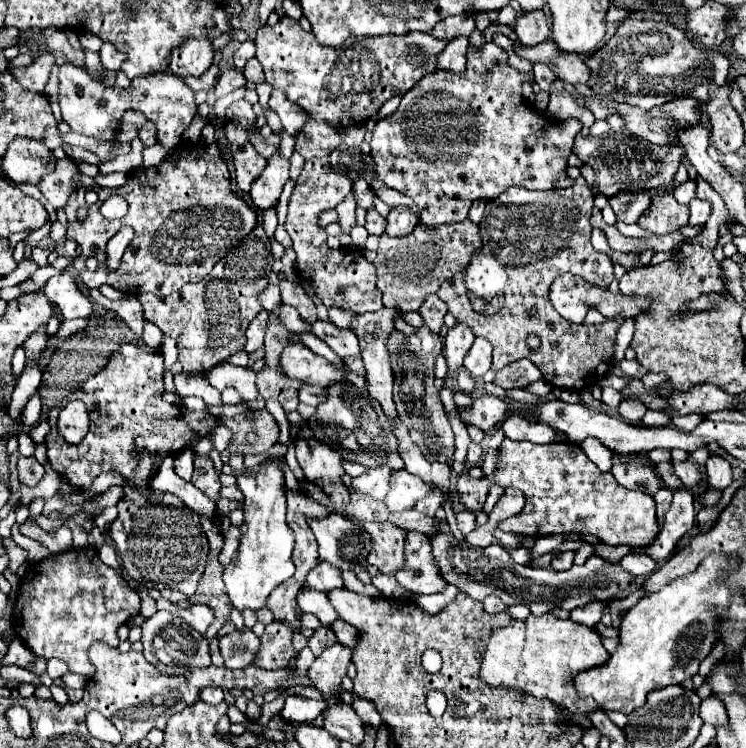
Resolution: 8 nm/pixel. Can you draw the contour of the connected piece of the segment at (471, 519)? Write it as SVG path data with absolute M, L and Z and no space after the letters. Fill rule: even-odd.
M462 510L462 512L456 514L456 524L458 524L458 530L466 536L476 526L476 514L474 512L468 512L468 510Z

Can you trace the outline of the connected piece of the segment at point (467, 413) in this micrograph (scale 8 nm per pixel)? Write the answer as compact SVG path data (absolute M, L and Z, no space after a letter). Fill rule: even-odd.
M482 396L470 408L458 410L464 424L474 424L484 432L492 432L494 426L506 418L506 412L506 402L494 396Z

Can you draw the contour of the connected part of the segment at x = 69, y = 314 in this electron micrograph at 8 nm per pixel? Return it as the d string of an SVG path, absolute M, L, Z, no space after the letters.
M72 272L58 274L48 280L44 294L50 302L58 304L64 318L88 318L92 314L92 302L82 288L82 284L72 276Z

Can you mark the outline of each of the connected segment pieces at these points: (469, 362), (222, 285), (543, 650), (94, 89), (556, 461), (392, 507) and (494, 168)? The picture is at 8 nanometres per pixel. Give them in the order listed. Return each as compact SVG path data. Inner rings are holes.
M476 338L468 356L464 358L464 368L474 376L484 376L490 370L492 362L492 346L486 338Z
M258 226L238 244L236 250L220 258L204 280L186 284L180 292L170 296L138 296L144 308L144 318L154 322L166 336L172 336L178 342L178 360L184 372L206 374L216 364L222 364L228 356L242 350L244 332L252 318L262 310L258 296L268 286L266 274L270 274L272 262L274 256L270 252L270 240L264 228Z
M530 614L526 622L514 620L510 626L492 632L482 656L480 678L492 686L512 686L532 694L534 698L548 698L550 702L566 708L574 718L588 720L592 712L602 708L592 698L578 696L574 676L606 664L608 658L610 654L602 646L596 630L572 624L572 620L558 620L552 614Z
M70 62L60 66L58 72L58 102L62 110L62 118L70 124L70 128L84 136L94 136L98 140L112 140L120 128L122 112L126 110L138 110L148 120L160 122L158 134L160 144L166 148L174 148L182 140L182 132L188 128L196 114L196 102L192 90L173 74L152 74L152 76L140 76L132 80L130 88L108 88L94 80L90 80L88 74L84 74L82 68L72 66ZM70 76L76 76L70 80Z
M504 438L498 450L498 462L508 462L508 488L522 490L526 504L524 514L518 514L510 518L508 530L514 534L532 536L534 528L538 530L538 536L550 536L550 534L564 534L564 532L580 532L580 534L596 534L604 544L608 546L648 546L658 530L656 522L656 510L654 510L654 498L646 492L632 492L620 486L612 472L600 472L584 452L580 452L578 444L562 442L562 444L532 444L532 442L514 442L510 438Z
M394 470L392 472L392 488L390 496L386 496L386 506L390 512L402 512L412 508L420 498L424 498L434 486L430 482L424 482L422 478L408 474L406 470Z
M486 42L480 48L468 44L466 70L462 74L464 76L442 72L441 78L440 72L434 72L424 76L420 84L402 96L398 110L380 120L372 132L370 154L376 160L376 176L386 182L388 188L404 192L416 202L420 208L420 222L440 226L464 220L474 200L492 200L510 186L522 186L526 190L556 190L572 186L574 180L566 174L566 160L582 124L576 118L556 124L552 118L542 118L532 104L524 100L522 84L532 84L534 74L512 68L508 64L508 50L494 42Z

